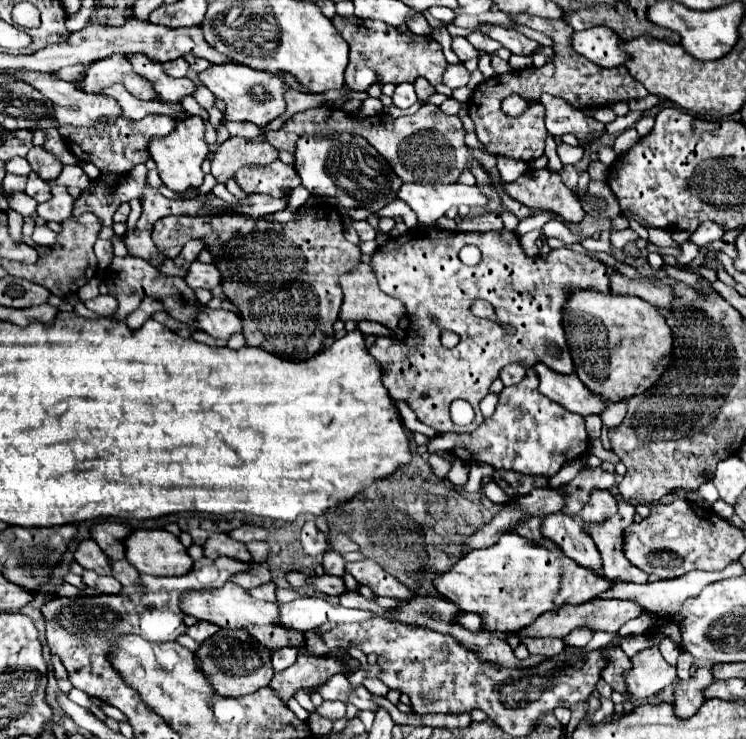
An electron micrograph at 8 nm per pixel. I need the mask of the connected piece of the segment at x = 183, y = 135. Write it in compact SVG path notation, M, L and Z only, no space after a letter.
M189 116L187 120L183 120L175 126L171 136L161 136L161 138L153 136L153 140L149 140L151 160L155 162L159 178L163 180L163 184L169 190L185 192L189 188L199 188L203 184L201 164L209 152L205 140L203 140L203 134L205 134L205 122L199 116Z

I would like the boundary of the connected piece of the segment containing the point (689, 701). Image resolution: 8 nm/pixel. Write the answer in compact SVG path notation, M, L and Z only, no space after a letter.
M703 666L693 670L691 668L691 678L689 680L681 680L677 684L677 688L673 690L673 710L677 712L677 716L681 718L691 718L699 706L703 704L703 694L701 690L709 684L713 684L713 674L711 674L711 666Z

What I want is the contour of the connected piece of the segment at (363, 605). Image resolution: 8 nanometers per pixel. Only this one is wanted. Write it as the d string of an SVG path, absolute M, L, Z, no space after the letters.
M345 592L341 598L341 604L343 606L351 606L351 608L359 608L359 610L373 610L373 612L381 612L381 614L385 614L385 612L391 612L391 610L387 610L387 608L381 608L377 602L373 602L373 600L365 600L361 594L357 594L357 592Z

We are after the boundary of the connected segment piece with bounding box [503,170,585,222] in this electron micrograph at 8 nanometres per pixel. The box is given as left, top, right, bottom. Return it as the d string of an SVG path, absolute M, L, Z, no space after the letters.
M533 170L533 176L519 176L515 182L503 184L503 188L513 200L533 210L557 212L569 222L581 222L585 218L579 200L563 184L561 176L551 170Z

